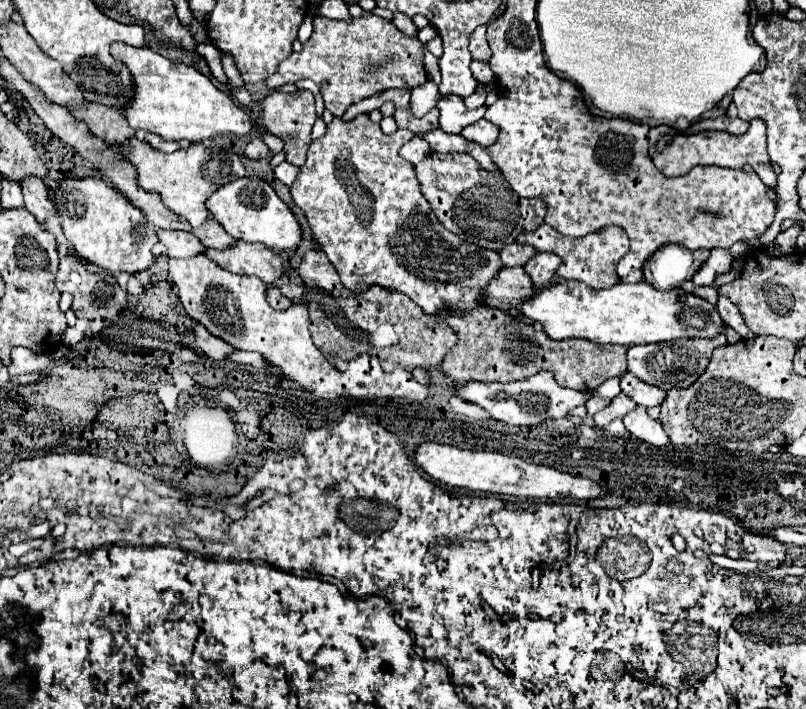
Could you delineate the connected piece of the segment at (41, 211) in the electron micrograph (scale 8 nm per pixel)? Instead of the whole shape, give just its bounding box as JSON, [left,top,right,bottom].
[21,176,75,254]

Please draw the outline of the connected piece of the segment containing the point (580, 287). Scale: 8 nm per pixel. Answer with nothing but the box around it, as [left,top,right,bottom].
[519,280,725,344]

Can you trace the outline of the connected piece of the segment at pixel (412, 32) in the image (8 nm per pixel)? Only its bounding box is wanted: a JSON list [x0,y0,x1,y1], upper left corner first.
[393,12,417,36]

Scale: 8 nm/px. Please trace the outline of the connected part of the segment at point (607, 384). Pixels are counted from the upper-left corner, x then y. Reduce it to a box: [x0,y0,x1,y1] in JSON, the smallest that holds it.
[594,376,620,400]

